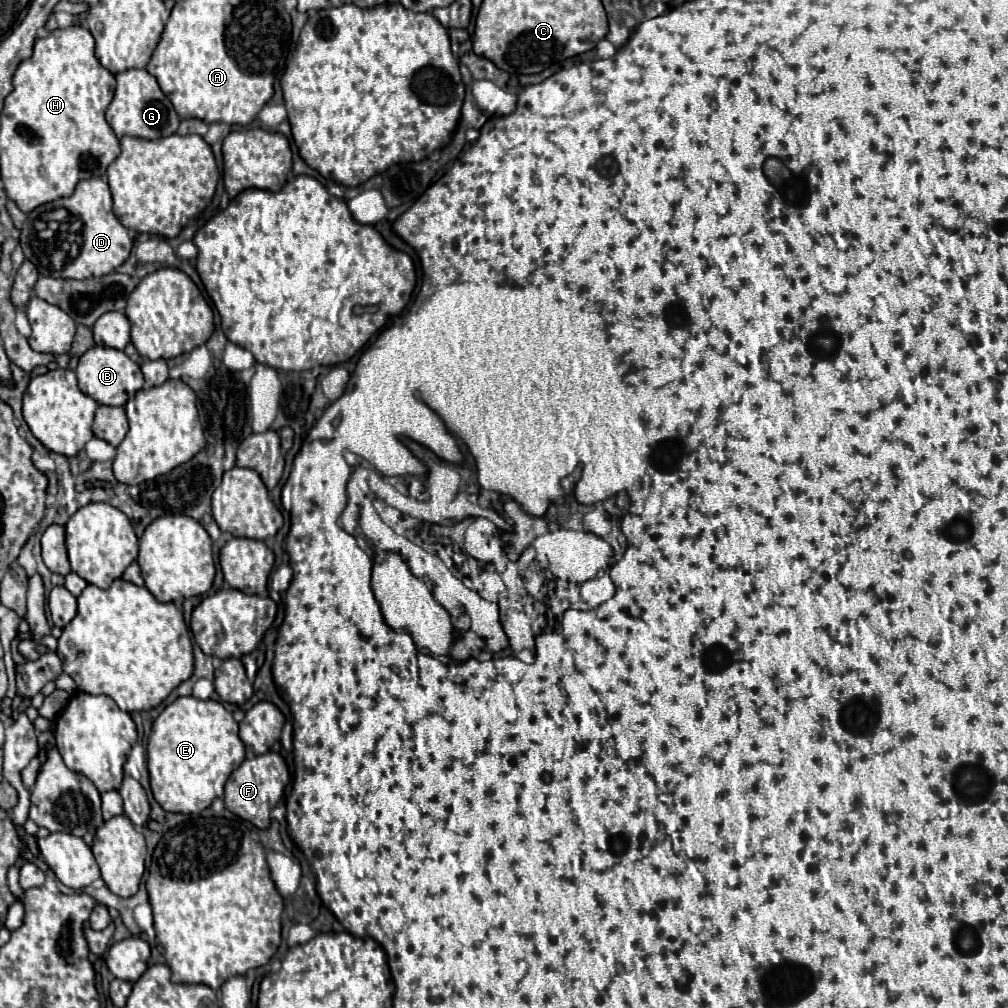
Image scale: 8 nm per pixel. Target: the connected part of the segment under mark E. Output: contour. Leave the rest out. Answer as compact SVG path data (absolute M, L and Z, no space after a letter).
M178 697L174 703L164 707L164 711L152 723L146 751L152 795L164 811L172 813L200 813L210 807L216 797L224 795L224 783L230 773L244 761L244 745L238 737L238 723L234 721L232 713L218 701L198 701L194 697Z

